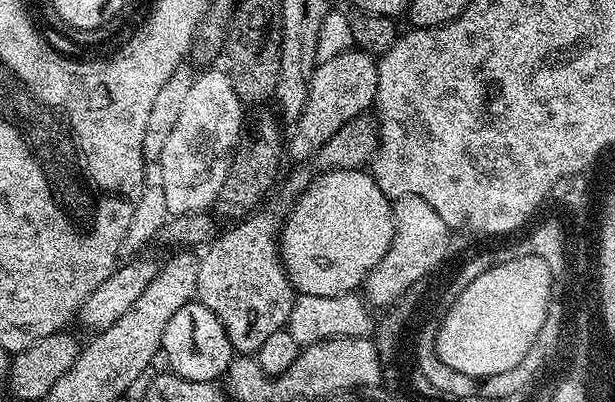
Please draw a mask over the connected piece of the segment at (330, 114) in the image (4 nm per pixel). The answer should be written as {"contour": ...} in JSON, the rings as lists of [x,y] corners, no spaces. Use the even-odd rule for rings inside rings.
{"contour":[[[351,47],[340,55],[332,55],[332,59],[327,61],[318,61],[314,66],[312,79],[308,83],[308,99],[304,103],[304,111],[300,115],[300,119],[293,122],[294,134],[291,137],[289,134],[288,137],[288,157],[290,153],[291,159],[298,161],[294,163],[306,163],[302,161],[308,160],[309,157],[310,160],[317,158],[320,147],[324,147],[324,143],[328,143],[328,139],[332,139],[332,135],[336,135],[336,131],[340,131],[340,127],[344,123],[363,116],[374,104],[377,74],[377,60],[357,47]]]}

